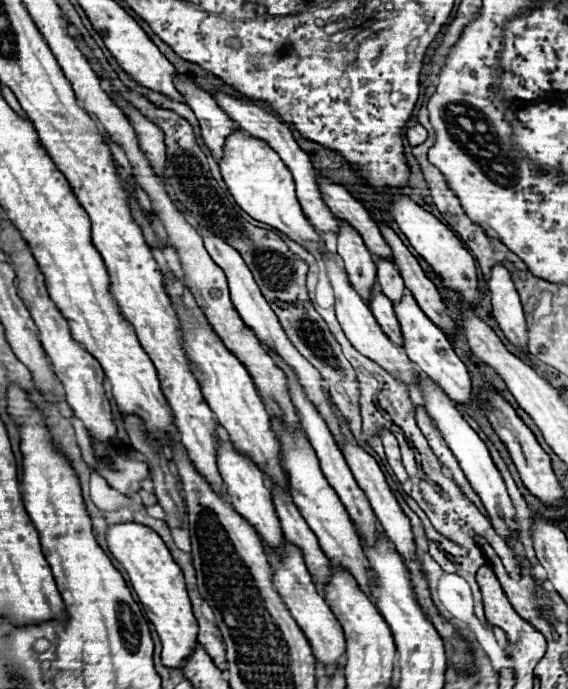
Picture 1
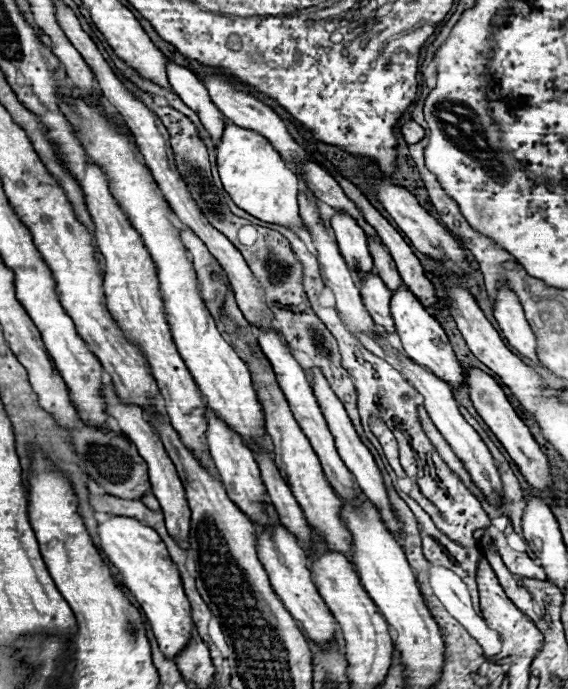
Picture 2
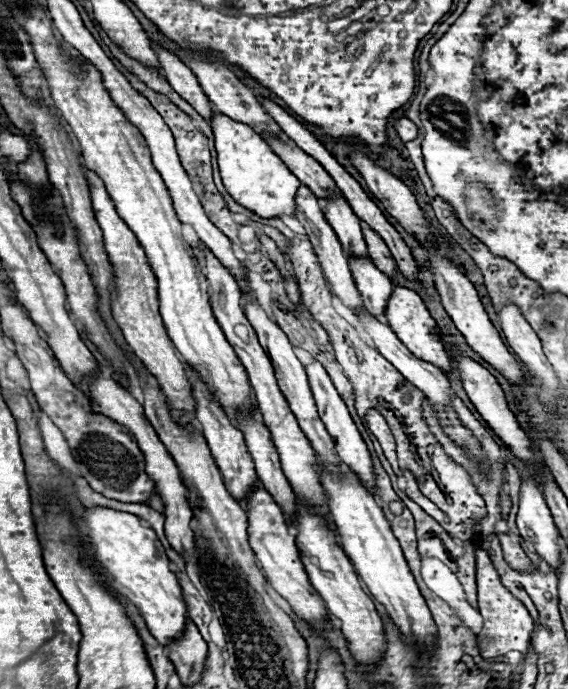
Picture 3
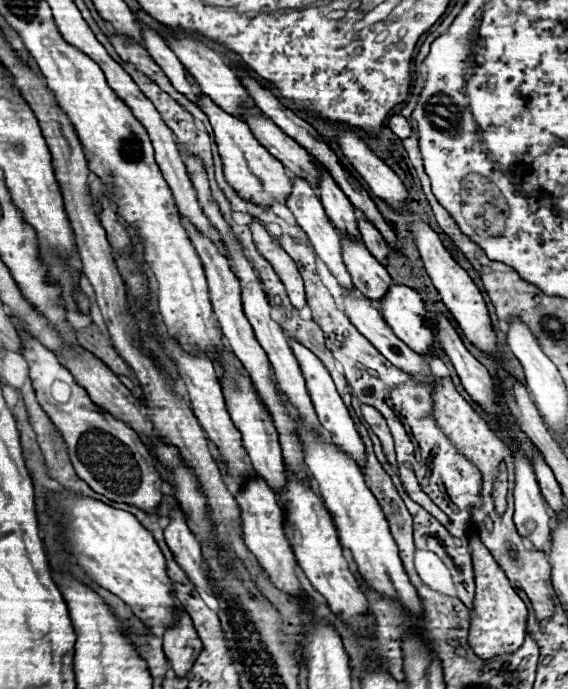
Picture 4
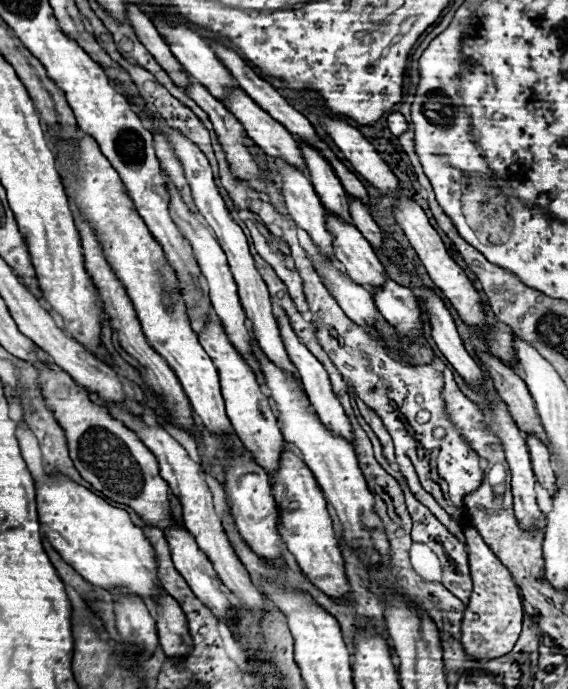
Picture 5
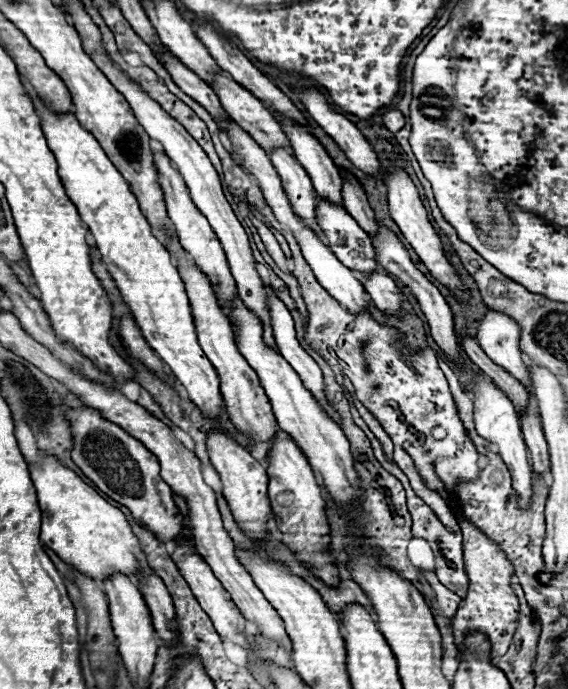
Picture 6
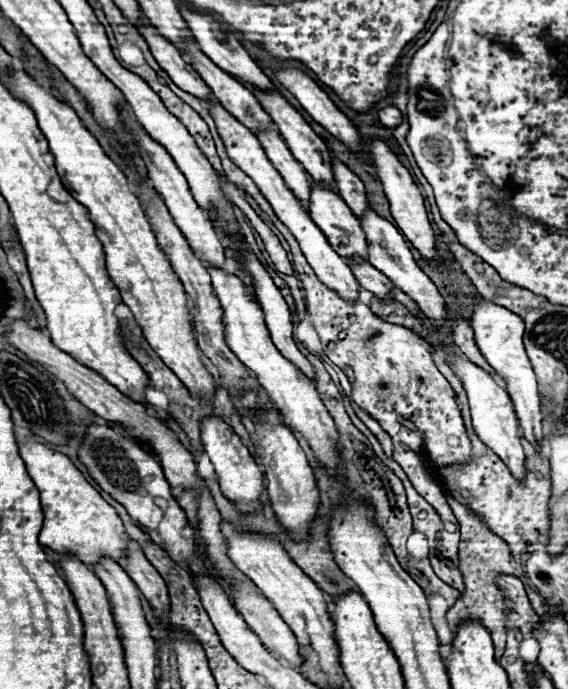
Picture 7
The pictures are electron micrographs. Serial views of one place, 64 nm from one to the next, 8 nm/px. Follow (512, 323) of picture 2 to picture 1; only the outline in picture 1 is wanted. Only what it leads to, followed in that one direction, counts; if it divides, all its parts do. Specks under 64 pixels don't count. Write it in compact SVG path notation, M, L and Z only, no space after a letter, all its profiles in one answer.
M494 266L490 274L490 296L492 296L492 316L500 324L504 336L522 352L528 352L528 330L522 312L522 304L518 300L518 292L514 282L510 280L510 272L502 266Z

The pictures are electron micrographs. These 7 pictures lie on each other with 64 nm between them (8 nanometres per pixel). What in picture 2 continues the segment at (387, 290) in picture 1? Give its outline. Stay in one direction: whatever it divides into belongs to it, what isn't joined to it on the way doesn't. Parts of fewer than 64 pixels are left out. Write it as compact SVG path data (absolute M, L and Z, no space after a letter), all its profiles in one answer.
M368 238L368 248L370 248L370 254L374 258L374 270L382 276L382 280L386 282L386 286L396 292L400 286L402 286L402 280L400 280L400 274L396 270L396 264L390 256L390 252L386 250L386 246L376 240L376 238Z

